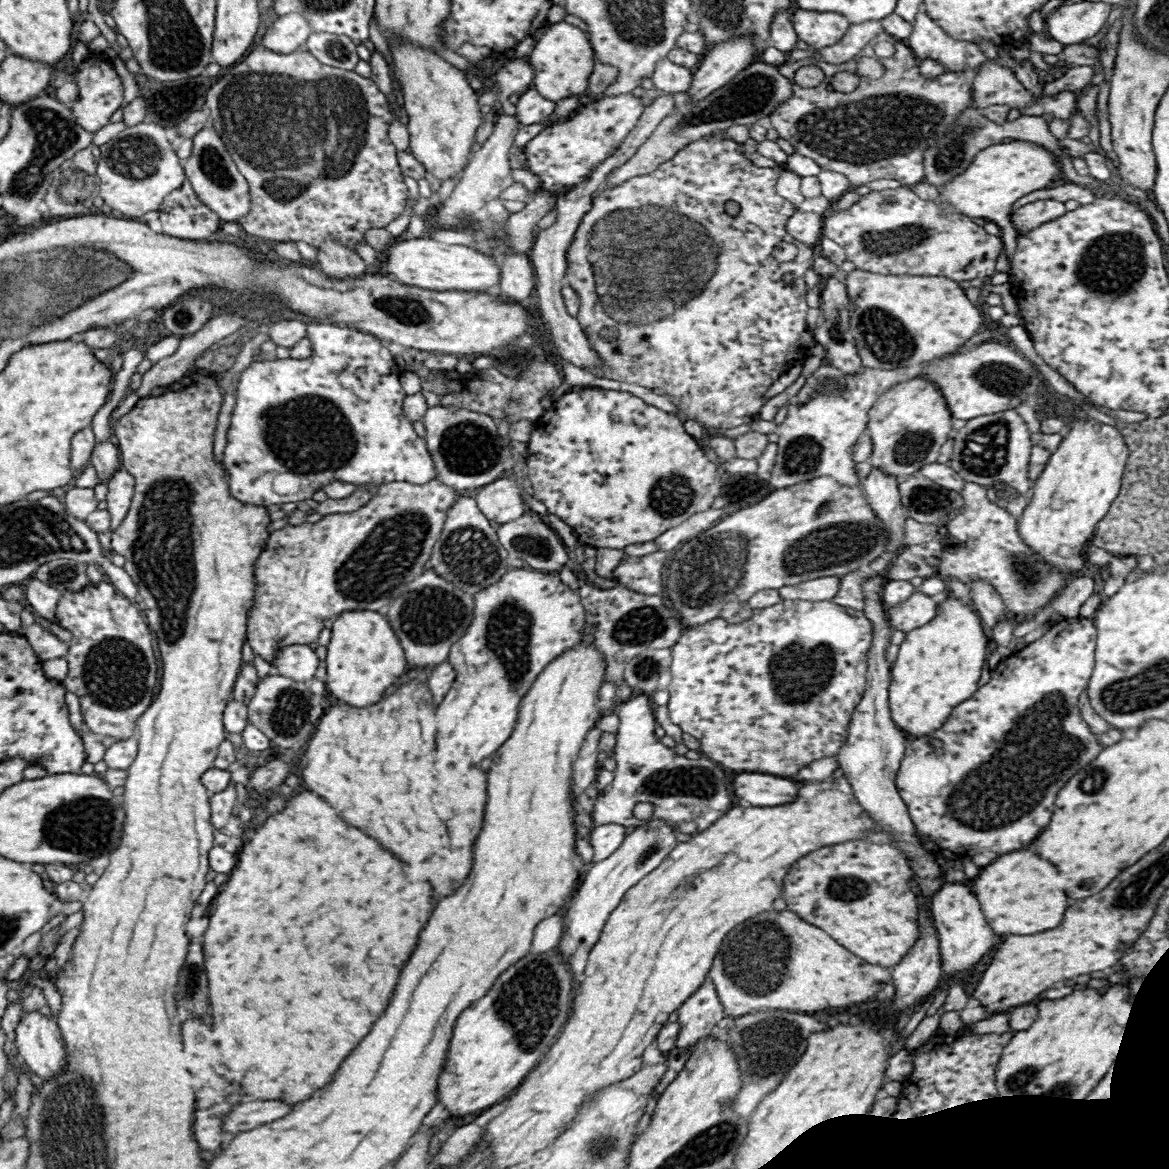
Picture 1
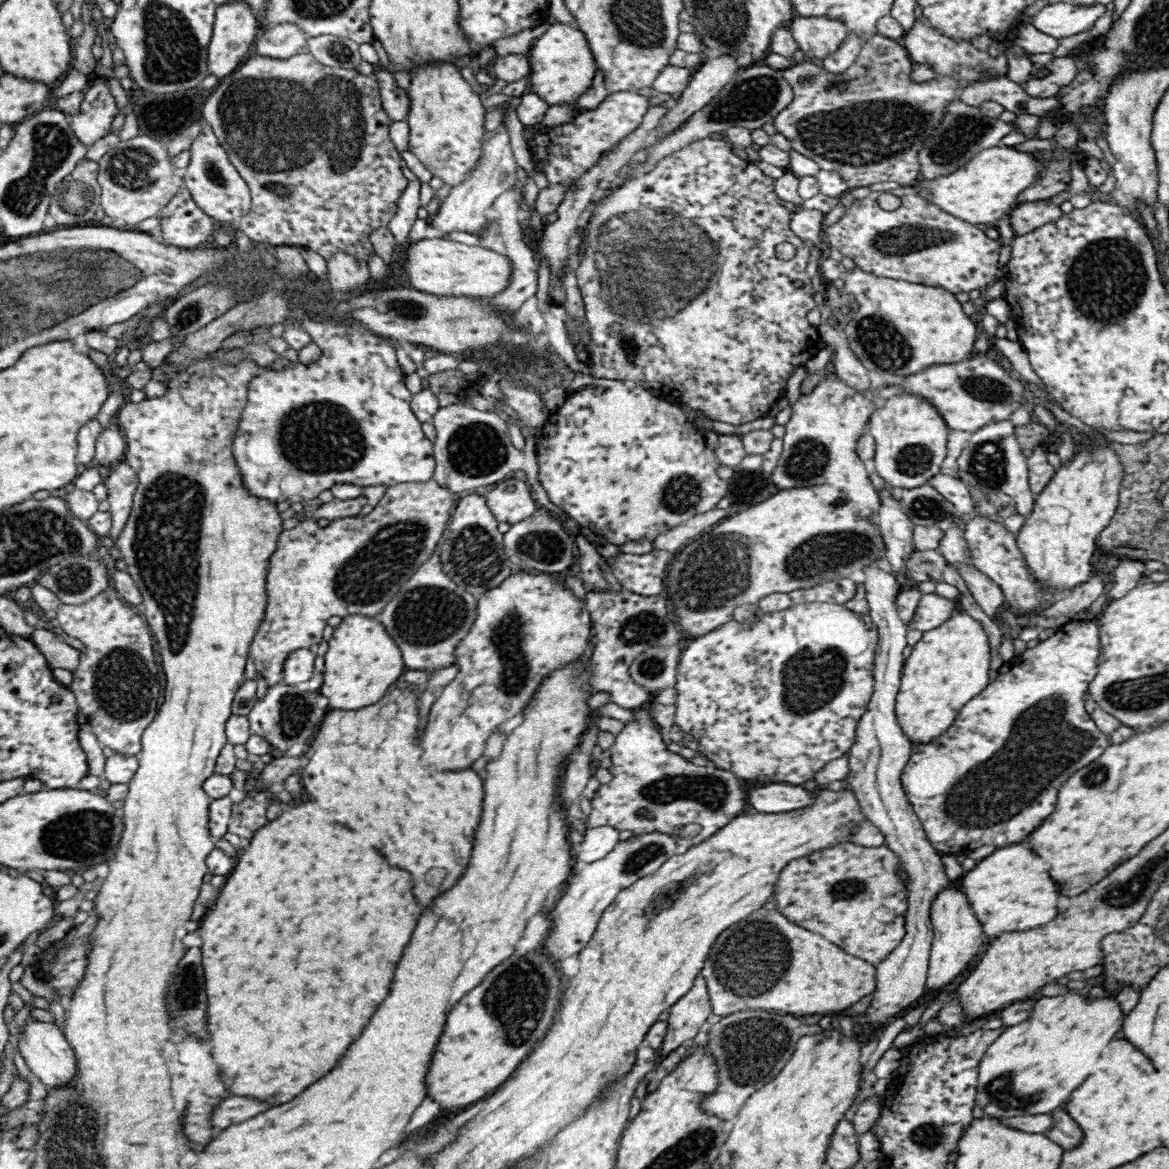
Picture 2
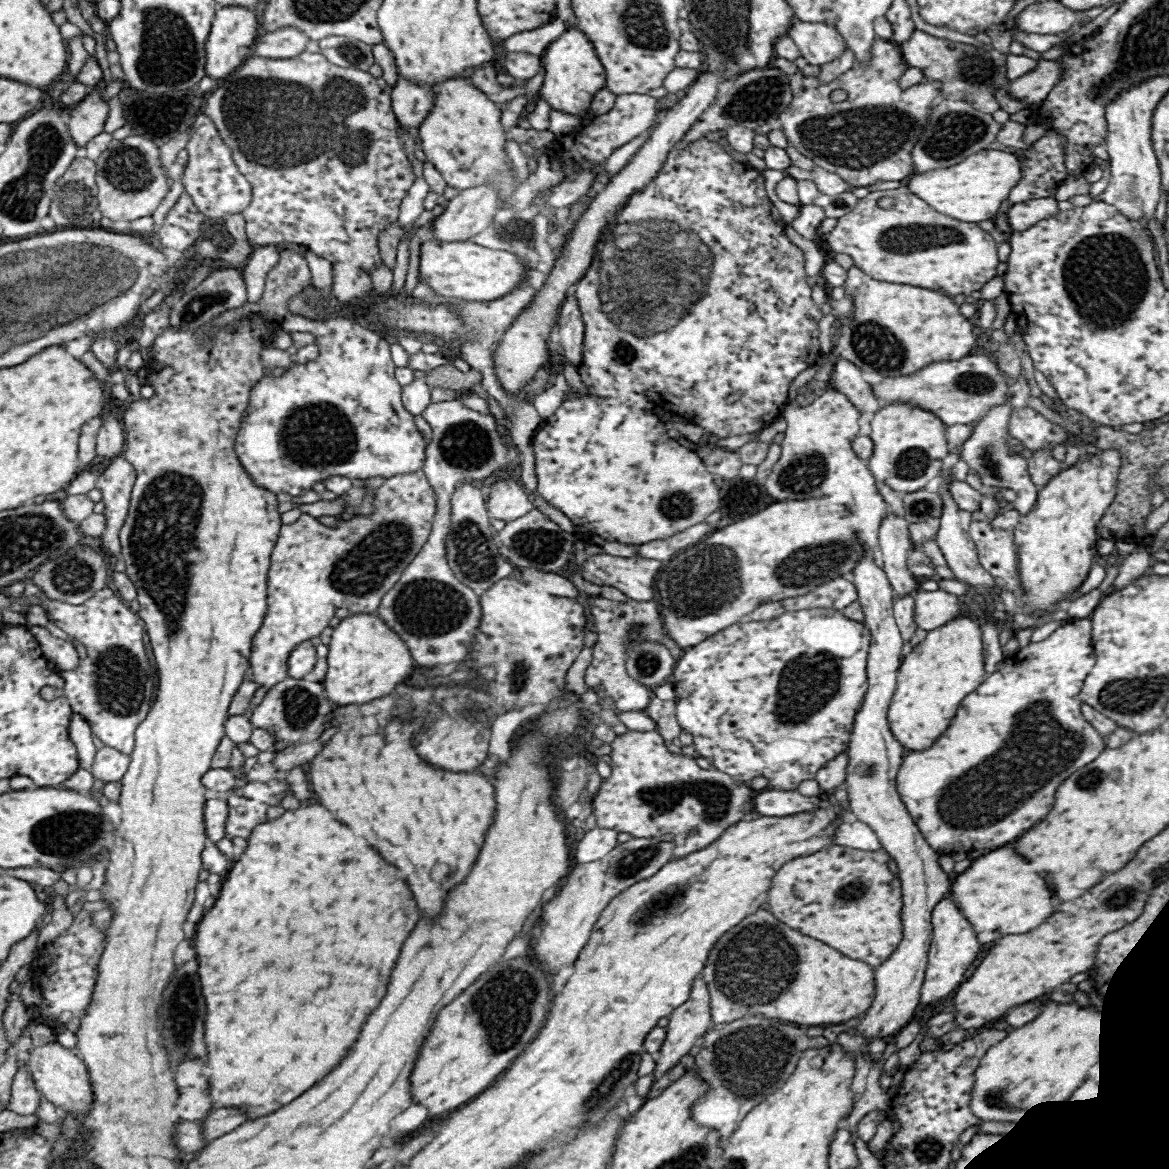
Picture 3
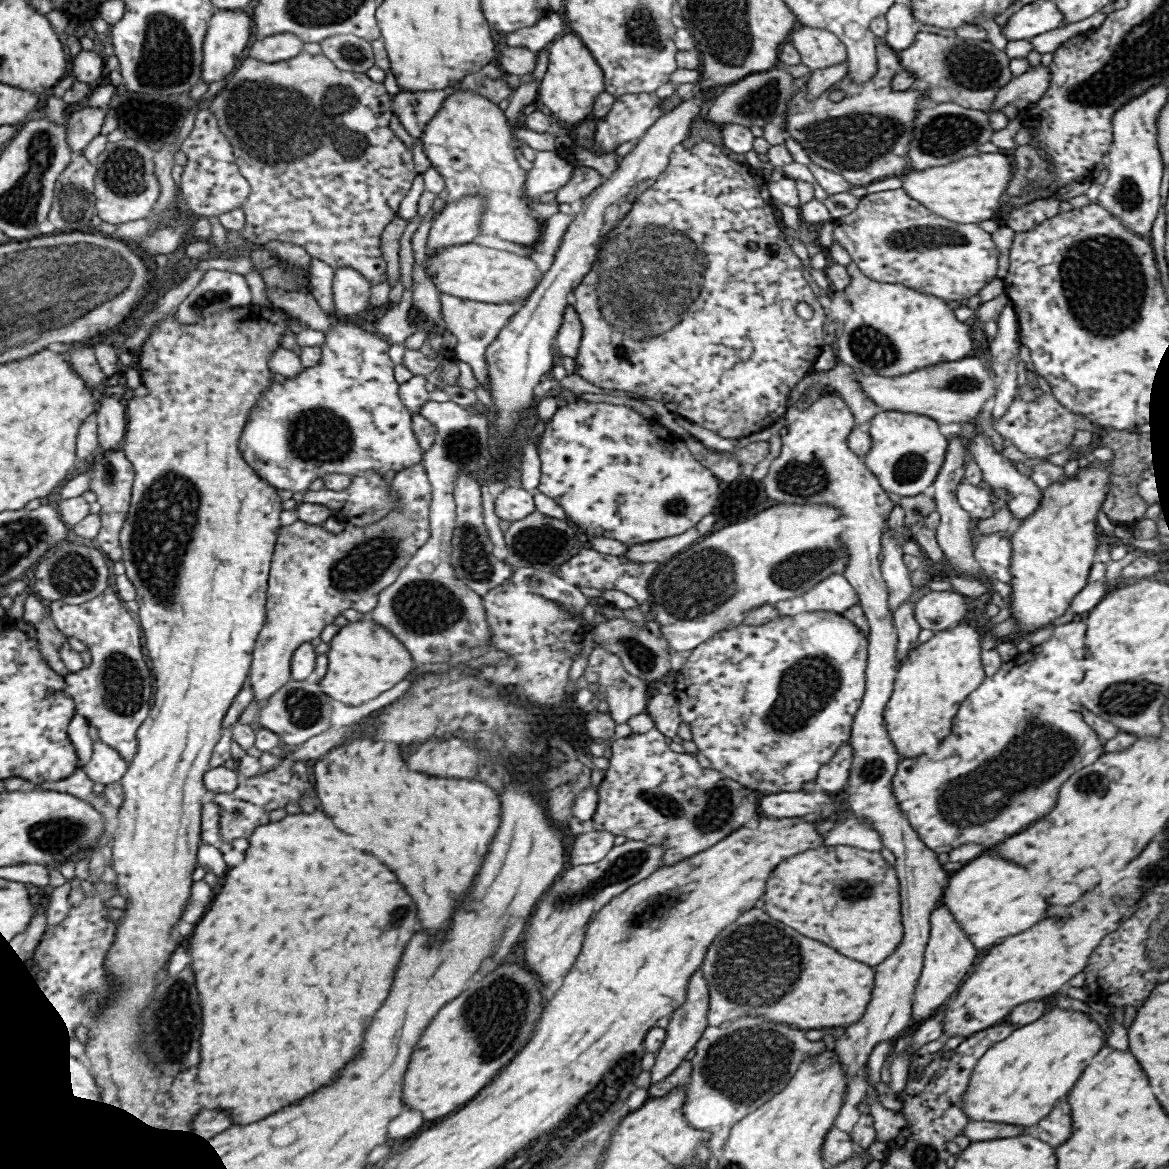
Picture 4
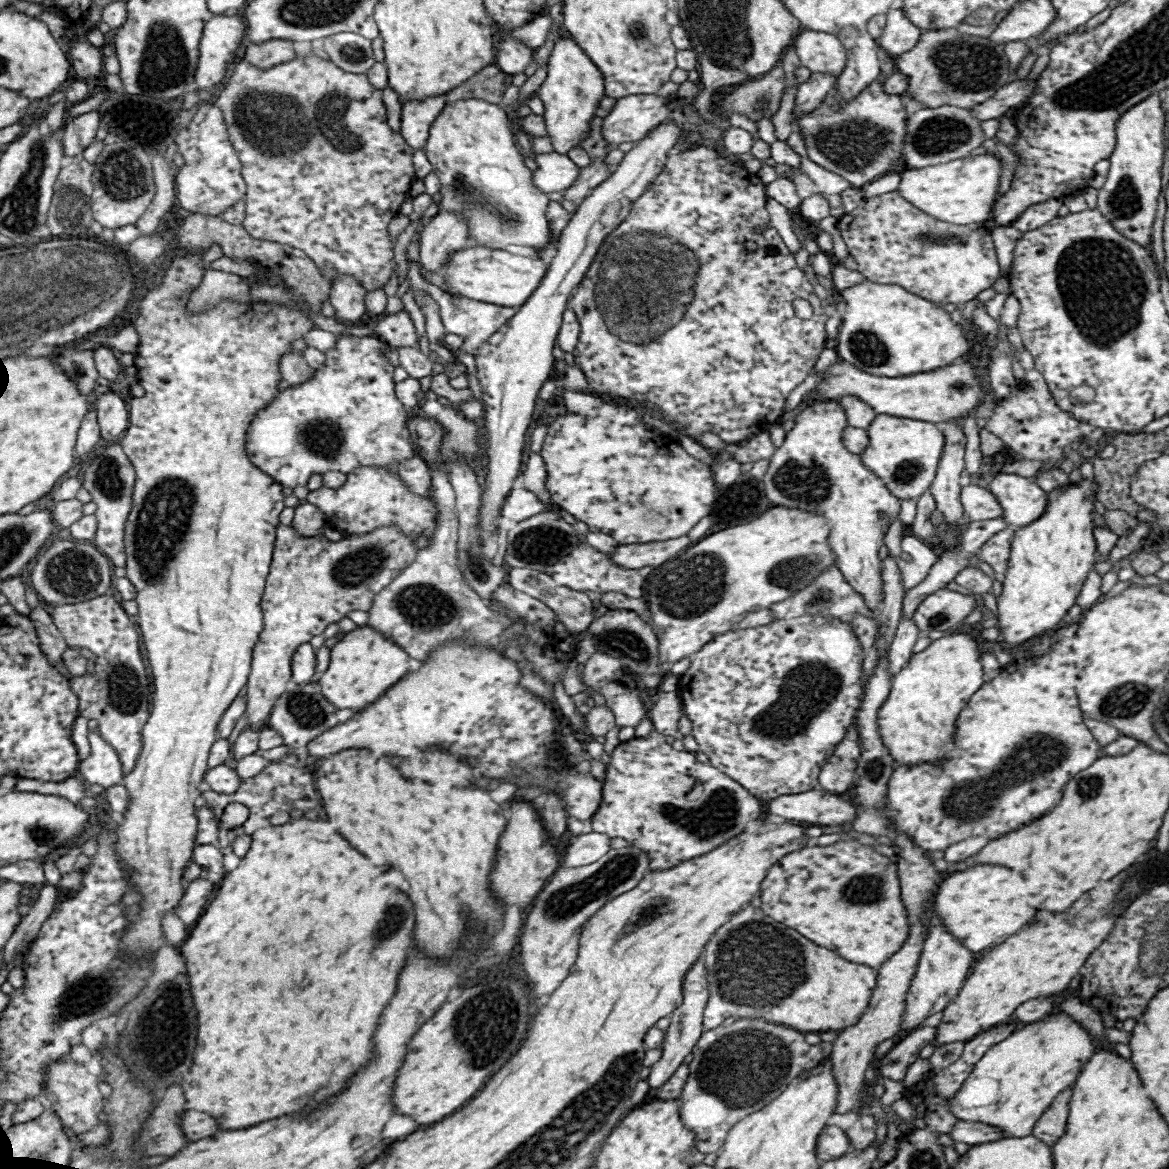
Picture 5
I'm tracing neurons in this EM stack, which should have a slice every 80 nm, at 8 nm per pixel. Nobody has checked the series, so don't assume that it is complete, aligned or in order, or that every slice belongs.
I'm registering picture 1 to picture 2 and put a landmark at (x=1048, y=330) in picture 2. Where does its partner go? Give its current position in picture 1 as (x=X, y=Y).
(x=1051, y=317)

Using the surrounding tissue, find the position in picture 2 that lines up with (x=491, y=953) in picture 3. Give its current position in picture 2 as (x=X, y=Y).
(x=494, y=956)

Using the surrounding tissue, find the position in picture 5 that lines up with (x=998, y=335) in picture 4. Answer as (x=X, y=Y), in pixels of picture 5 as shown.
(x=998, y=335)

